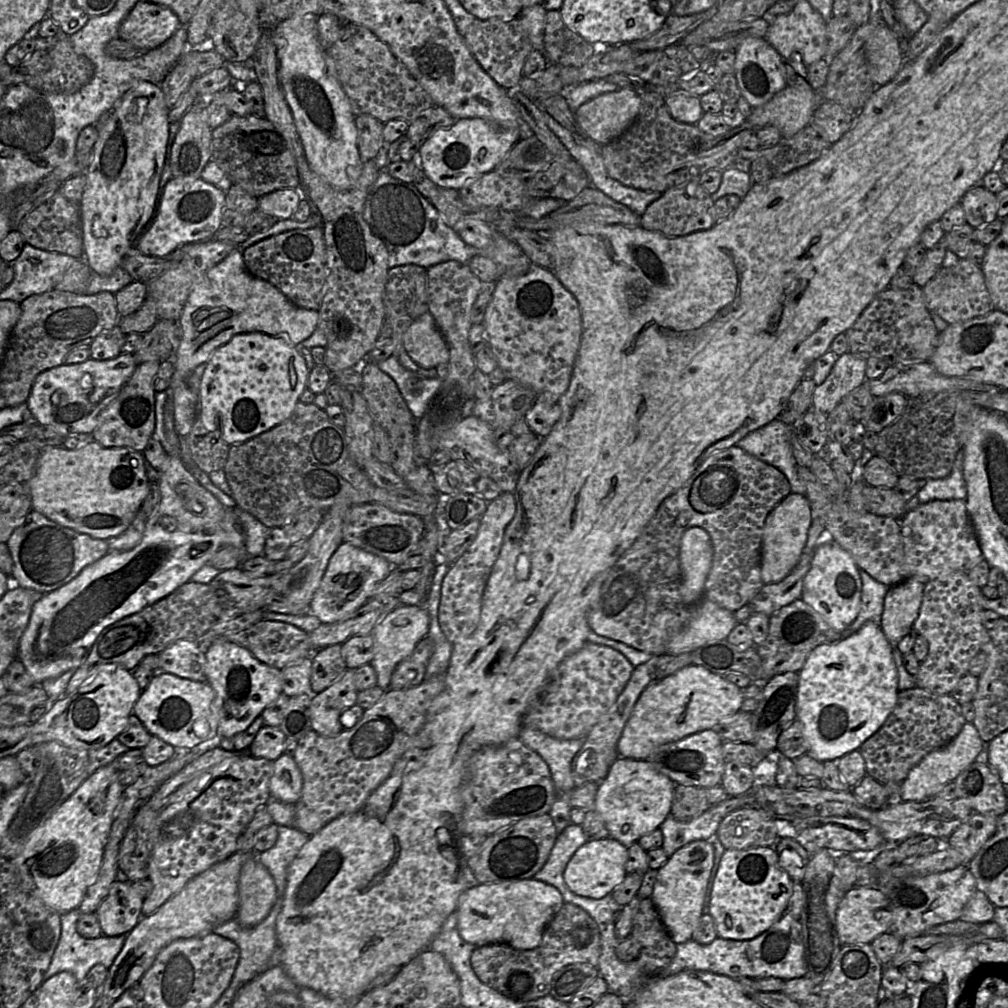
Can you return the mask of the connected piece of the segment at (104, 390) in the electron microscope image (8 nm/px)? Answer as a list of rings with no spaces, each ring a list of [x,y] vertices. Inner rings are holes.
[[[120,353],[108,360],[89,358],[83,363],[63,363],[43,371],[32,384],[26,401],[33,420],[63,437],[91,434],[97,425],[98,415],[121,391],[136,367],[133,353]]]

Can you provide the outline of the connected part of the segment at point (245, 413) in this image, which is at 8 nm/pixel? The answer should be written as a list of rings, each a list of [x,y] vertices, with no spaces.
[[[262,332],[234,335],[206,362],[198,392],[198,416],[209,431],[219,430],[229,445],[245,442],[288,419],[307,385],[309,370],[298,349],[284,338]]]

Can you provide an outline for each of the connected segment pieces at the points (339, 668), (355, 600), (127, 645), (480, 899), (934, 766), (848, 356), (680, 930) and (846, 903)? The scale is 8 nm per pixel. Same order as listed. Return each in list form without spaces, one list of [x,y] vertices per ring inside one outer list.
[[[332,644],[311,655],[311,693],[318,694],[331,686],[347,669],[341,654],[341,644]]]
[[[342,542],[329,559],[319,587],[310,602],[310,612],[321,623],[334,623],[356,611],[372,596],[375,585],[386,578],[393,566],[383,557]]]
[[[188,581],[158,602],[104,628],[86,660],[75,669],[64,695],[88,682],[106,664],[119,664],[133,671],[149,654],[159,654],[180,639],[196,640],[219,620],[223,609],[209,584]]]
[[[533,878],[480,883],[466,889],[458,899],[458,932],[463,940],[475,947],[505,943],[518,950],[531,950],[540,944],[547,924],[563,903],[557,888]]]
[[[966,722],[957,736],[945,746],[929,752],[917,763],[900,783],[899,798],[902,801],[924,801],[937,796],[944,786],[956,779],[971,763],[983,748],[984,741],[973,722]]]
[[[850,351],[838,356],[828,377],[816,385],[812,407],[829,414],[842,399],[866,380],[866,359]]]
[[[694,840],[676,850],[658,869],[650,898],[666,931],[675,944],[690,940],[698,926],[713,864],[713,845],[708,840]]]
[[[854,886],[839,902],[836,929],[842,945],[871,944],[878,936],[891,930],[893,913],[886,894],[880,888]]]

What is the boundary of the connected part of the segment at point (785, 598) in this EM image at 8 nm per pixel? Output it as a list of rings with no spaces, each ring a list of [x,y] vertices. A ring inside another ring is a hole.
[[[814,552],[802,553],[800,561],[781,581],[764,584],[762,589],[747,604],[753,612],[762,612],[771,616],[783,606],[788,605],[802,595],[804,578],[809,571]]]

